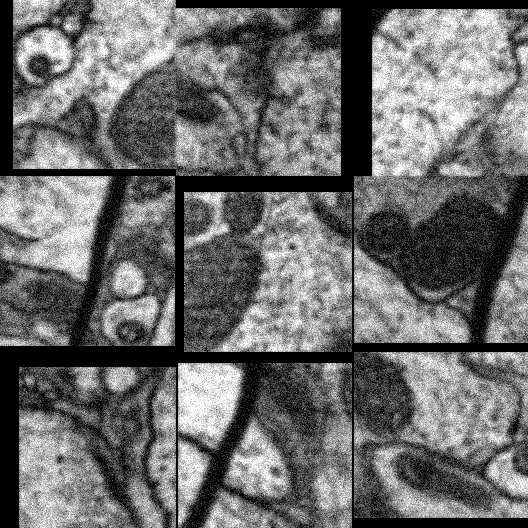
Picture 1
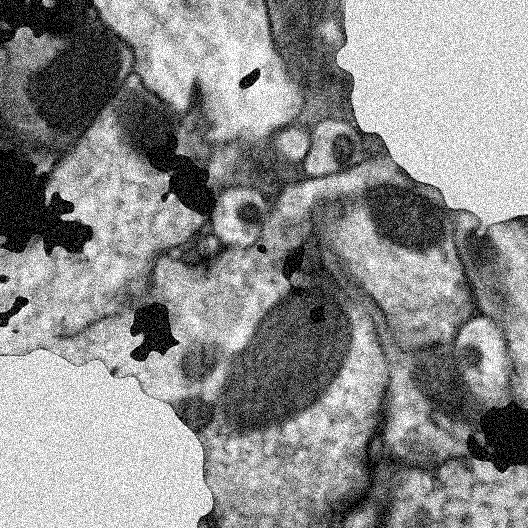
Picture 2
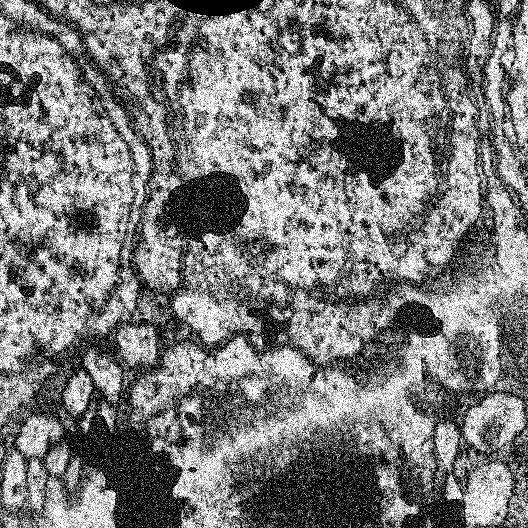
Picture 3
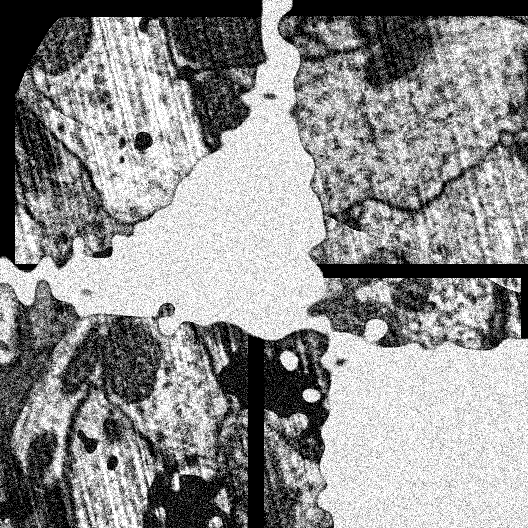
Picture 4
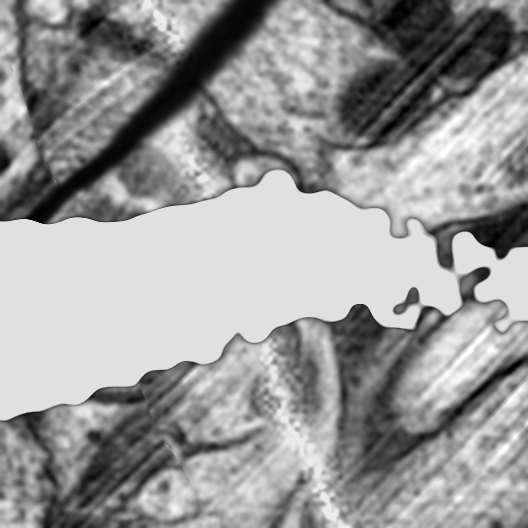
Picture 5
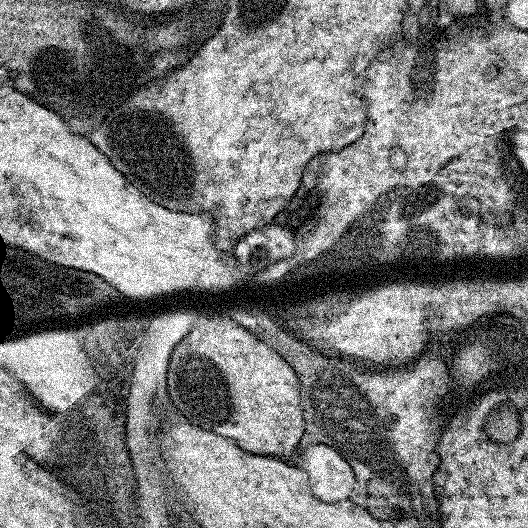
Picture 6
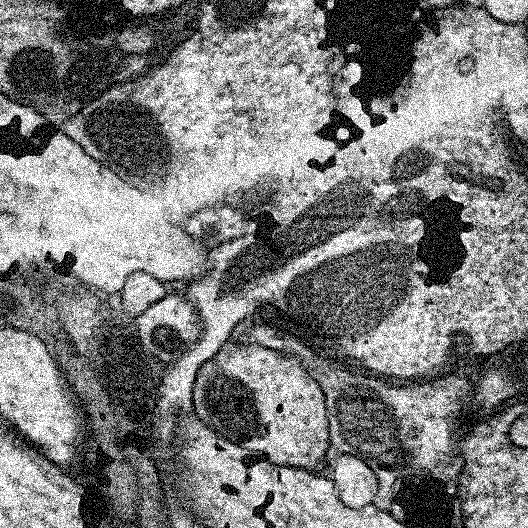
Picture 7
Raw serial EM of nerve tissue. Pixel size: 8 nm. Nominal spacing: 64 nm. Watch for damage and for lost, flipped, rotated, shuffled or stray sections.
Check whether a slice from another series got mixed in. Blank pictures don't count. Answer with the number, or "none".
3

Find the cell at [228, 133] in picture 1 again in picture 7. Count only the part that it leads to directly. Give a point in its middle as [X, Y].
[357, 485]

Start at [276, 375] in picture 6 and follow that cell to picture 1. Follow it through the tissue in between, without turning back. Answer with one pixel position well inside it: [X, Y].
[409, 380]

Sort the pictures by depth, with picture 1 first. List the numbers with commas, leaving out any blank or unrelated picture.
1, 2, 4, 5, 6, 7

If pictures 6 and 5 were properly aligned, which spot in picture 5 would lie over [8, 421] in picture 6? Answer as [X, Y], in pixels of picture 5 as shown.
[504, 419]

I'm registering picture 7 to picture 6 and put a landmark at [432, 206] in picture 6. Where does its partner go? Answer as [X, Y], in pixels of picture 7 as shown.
[423, 171]

